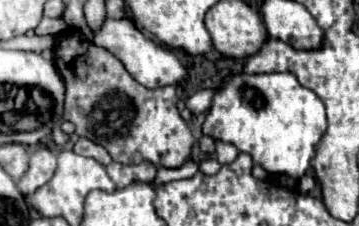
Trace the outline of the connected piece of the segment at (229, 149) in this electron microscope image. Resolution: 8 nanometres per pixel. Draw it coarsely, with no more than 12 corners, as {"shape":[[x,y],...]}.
{"shape":[[215,141],[217,160],[221,165],[235,160],[235,146]]}

